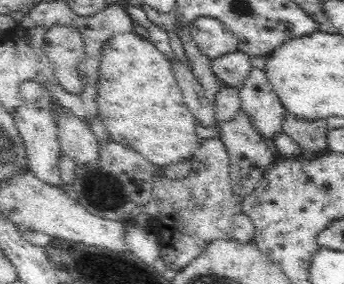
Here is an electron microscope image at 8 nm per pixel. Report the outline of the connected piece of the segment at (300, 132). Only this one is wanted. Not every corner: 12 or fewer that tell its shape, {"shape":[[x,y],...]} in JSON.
{"shape":[[284,113],[283,132],[302,152],[326,153],[326,120]]}

